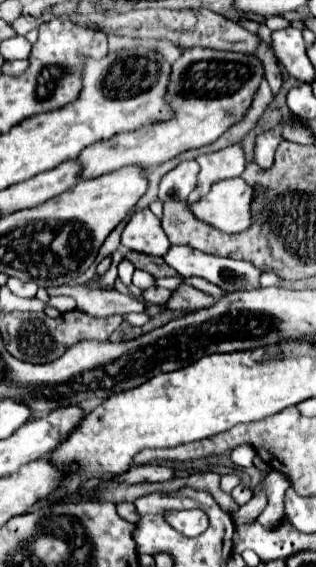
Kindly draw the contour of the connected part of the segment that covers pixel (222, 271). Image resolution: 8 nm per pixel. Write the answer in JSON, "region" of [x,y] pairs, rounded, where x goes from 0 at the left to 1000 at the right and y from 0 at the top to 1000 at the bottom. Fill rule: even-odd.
{"region":[[[544,434],[519,448],[519,459],[570,487],[633,487],[715,515],[823,508],[823,487],[835,483],[835,476],[797,469],[791,462],[646,448],[601,434]]]}

